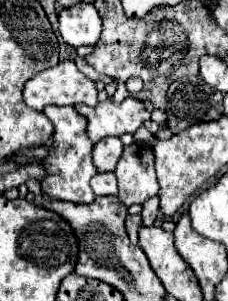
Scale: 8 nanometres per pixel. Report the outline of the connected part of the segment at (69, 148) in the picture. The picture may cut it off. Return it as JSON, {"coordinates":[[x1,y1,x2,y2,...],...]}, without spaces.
{"coordinates":[[48,106,44,114,50,118,54,124,54,166,50,158,46,158,44,166,48,170,44,182,42,182,42,192,48,194,54,200,66,200,66,202,76,202,76,204,90,204,94,202,94,192,90,188,90,178,98,172,96,166,92,164,92,142,86,134,86,118,80,116,72,106]]}

